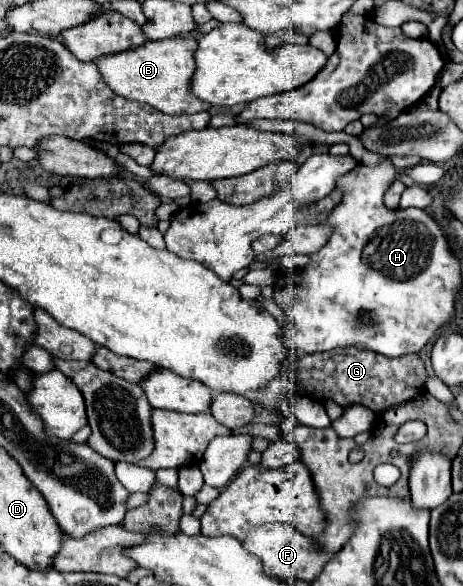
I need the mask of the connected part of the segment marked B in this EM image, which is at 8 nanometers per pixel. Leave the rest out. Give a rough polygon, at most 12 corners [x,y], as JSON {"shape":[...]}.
{"shape":[[194,38],[146,40],[96,58],[114,94],[164,114],[210,106],[190,94]]}

